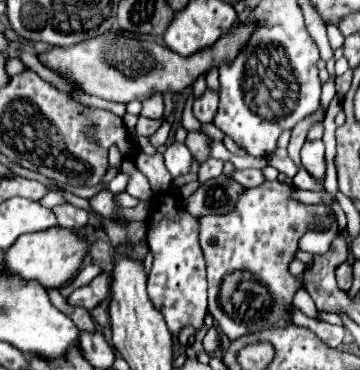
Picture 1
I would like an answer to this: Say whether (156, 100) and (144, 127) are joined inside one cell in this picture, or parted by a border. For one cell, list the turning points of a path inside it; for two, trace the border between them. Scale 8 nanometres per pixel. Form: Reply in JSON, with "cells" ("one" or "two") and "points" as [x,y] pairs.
{"cells":"two","points":[[141,115],[146,118],[150,118],[150,120],[160,120],[161,118],[166,116]]}

